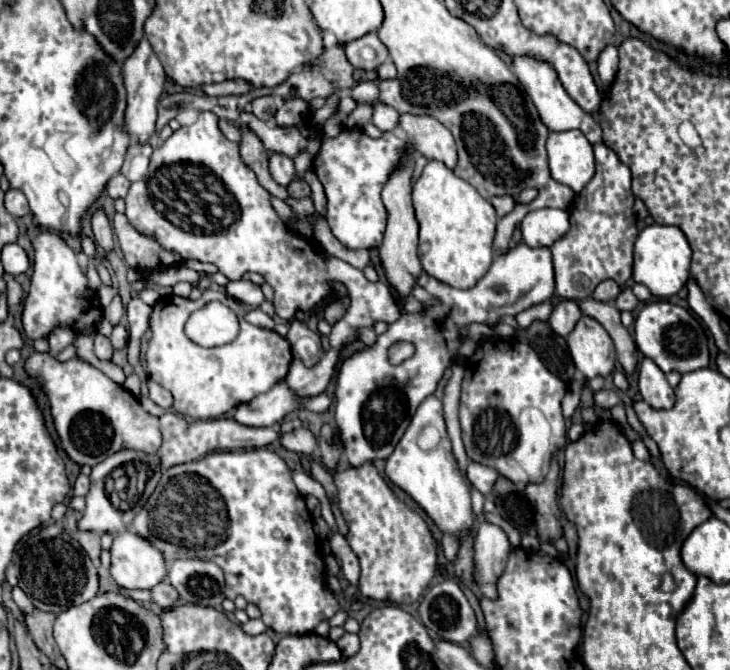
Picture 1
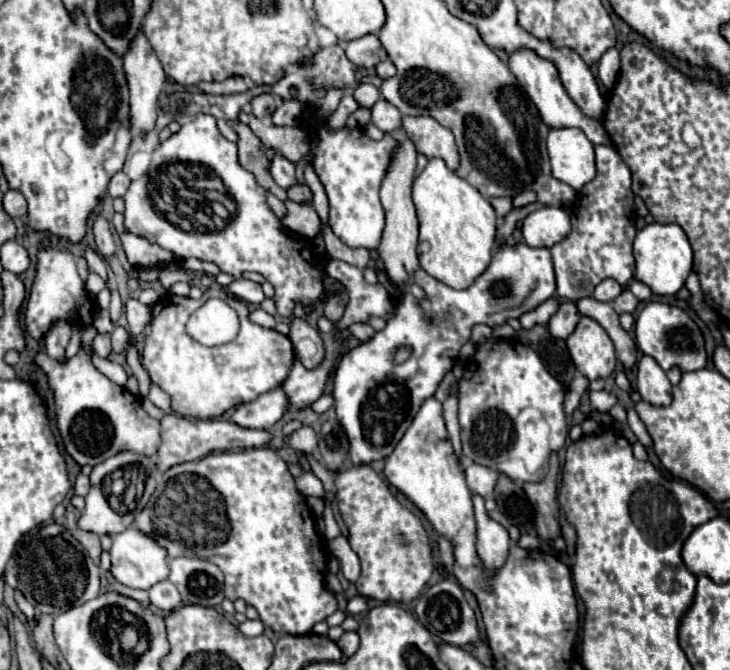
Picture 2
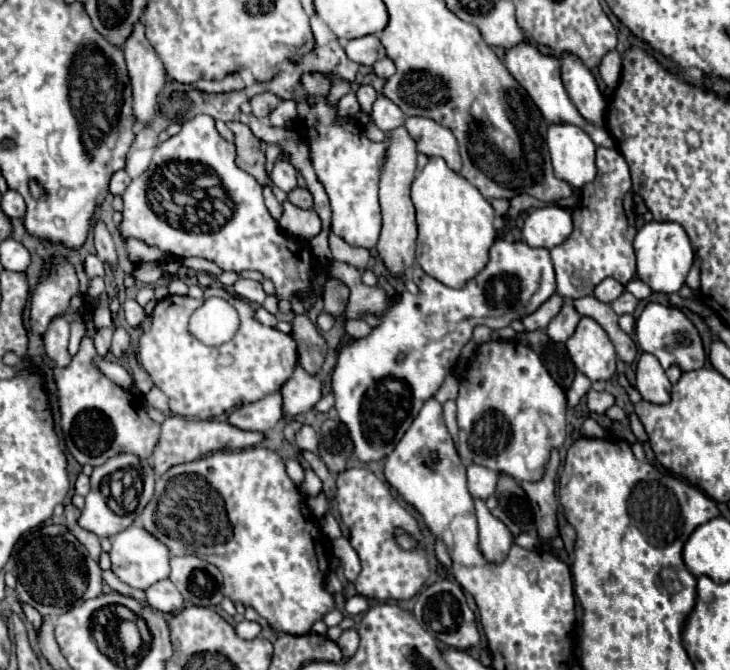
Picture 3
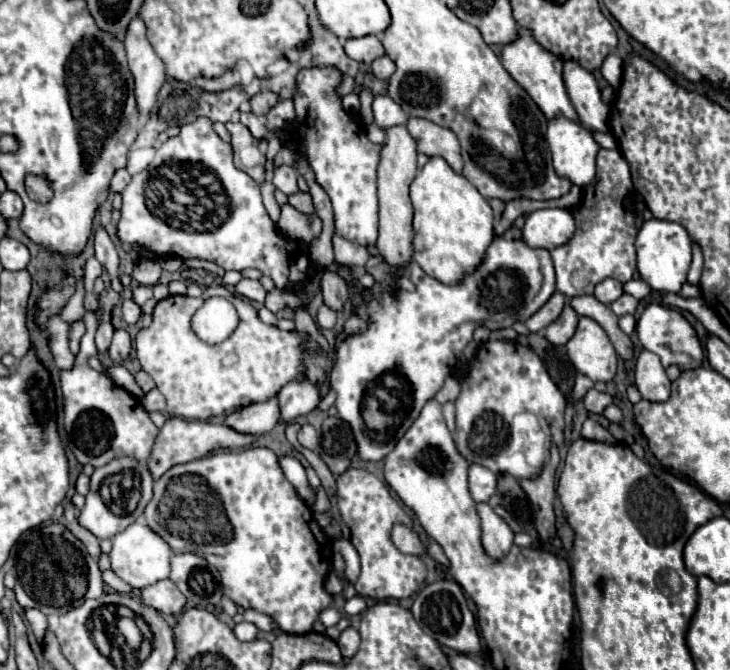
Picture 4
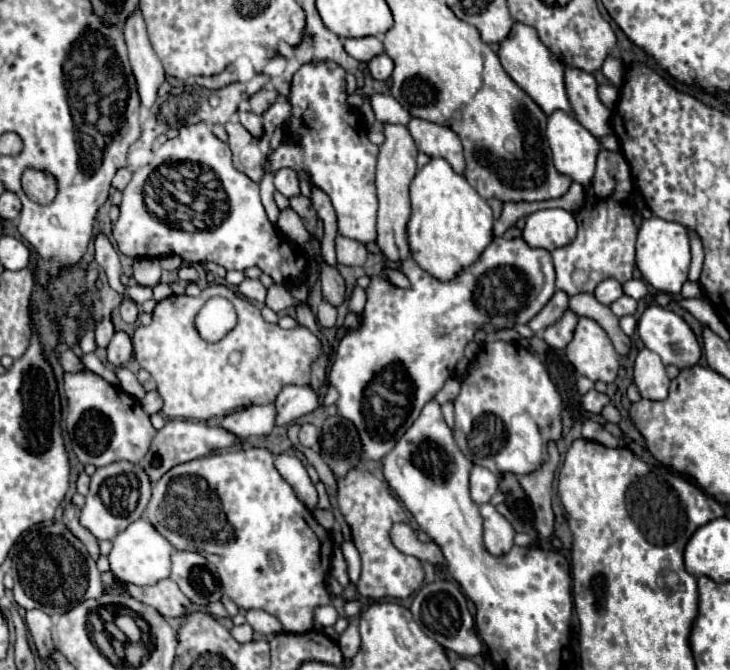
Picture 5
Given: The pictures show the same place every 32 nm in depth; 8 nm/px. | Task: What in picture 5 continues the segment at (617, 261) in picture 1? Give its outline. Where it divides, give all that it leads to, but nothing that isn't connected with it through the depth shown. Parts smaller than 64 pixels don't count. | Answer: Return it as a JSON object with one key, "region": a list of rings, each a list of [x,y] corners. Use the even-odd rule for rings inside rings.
{"region":[[[600,150],[596,174],[592,184],[586,188],[586,206],[576,212],[578,236],[570,246],[556,248],[552,252],[558,290],[564,290],[572,296],[580,292],[594,292],[594,288],[606,278],[614,278],[618,282],[632,278],[634,244],[638,234],[630,208],[632,190],[634,184],[624,156],[620,152]]]}

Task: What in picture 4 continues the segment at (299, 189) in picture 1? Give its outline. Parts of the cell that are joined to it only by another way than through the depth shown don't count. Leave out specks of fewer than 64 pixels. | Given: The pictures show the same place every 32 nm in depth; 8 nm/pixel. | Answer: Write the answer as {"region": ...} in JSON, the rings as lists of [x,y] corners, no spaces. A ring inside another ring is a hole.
{"region":[[[296,192],[296,194],[288,196],[288,204],[294,206],[298,212],[302,212],[302,214],[306,214],[306,216],[314,214],[314,206],[312,206],[312,198],[310,198],[310,194]]]}

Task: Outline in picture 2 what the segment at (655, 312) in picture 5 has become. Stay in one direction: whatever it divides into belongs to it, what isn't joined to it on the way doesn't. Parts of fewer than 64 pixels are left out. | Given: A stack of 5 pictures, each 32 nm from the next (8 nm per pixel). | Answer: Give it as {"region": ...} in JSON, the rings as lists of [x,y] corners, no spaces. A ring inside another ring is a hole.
{"region":[[[648,302],[634,324],[634,334],[636,334],[636,344],[642,350],[642,354],[656,358],[656,362],[664,370],[678,366],[682,372],[690,372],[690,370],[704,368],[708,362],[702,332],[690,320],[690,316],[678,306],[662,304],[662,302]]]}

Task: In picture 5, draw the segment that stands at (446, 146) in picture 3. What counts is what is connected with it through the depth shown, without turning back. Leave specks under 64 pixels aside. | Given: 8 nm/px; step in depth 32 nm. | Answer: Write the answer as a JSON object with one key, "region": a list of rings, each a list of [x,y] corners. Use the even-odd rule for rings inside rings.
{"region":[[[412,118],[412,122],[408,124],[408,130],[420,152],[428,154],[430,158],[448,160],[456,174],[464,174],[464,168],[466,168],[464,148],[452,128],[440,126],[428,120]]]}

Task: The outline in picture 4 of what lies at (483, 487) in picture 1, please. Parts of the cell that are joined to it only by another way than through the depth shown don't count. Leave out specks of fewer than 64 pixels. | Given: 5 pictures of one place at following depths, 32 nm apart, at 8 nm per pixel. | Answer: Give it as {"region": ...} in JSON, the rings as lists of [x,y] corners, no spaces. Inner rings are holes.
{"region":[[[472,464],[468,472],[468,482],[470,482],[470,494],[474,502],[488,502],[490,496],[496,492],[498,476],[484,466]]]}

